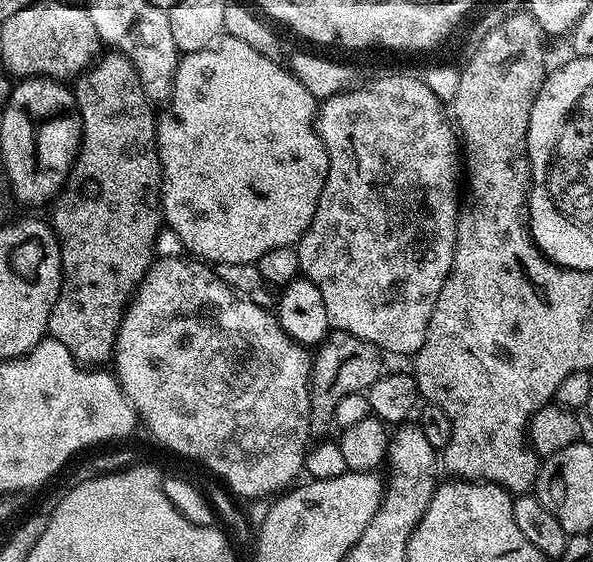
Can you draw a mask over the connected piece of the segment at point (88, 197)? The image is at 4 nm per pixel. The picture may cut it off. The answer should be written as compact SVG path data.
M104 54L82 76L82 79L84 78L83 83L74 84L75 101L81 108L83 117L83 142L81 150L74 156L74 159L76 158L75 164L72 165L71 171L69 167L65 182L58 192L57 200L59 199L59 208L55 211L55 219L53 218L55 234L58 235L63 249L63 289L58 301L55 303L55 308L51 310L51 321L47 326L47 330L50 338L61 341L61 345L65 345L65 349L69 349L71 356L80 365L103 365L106 364L103 363L106 359L108 362L114 356L115 343L118 341L119 327L123 324L123 316L126 315L129 304L135 298L139 287L142 286L143 280L147 276L147 271L151 268L151 264L157 258L155 242L159 239L159 230L164 230L165 227L165 218L163 216L163 164L159 162L157 122L155 123L154 111L156 108L152 106L147 98L143 83L139 79L138 67L134 62L129 61L126 54L120 54L119 56L105 56L106 54Z

